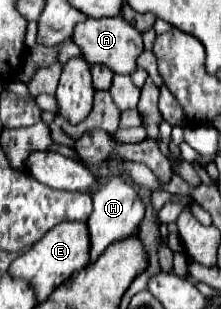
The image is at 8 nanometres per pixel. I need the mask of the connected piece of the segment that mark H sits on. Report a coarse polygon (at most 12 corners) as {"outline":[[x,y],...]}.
{"outline":[[121,177],[93,193],[89,263],[135,235],[145,207]]}

